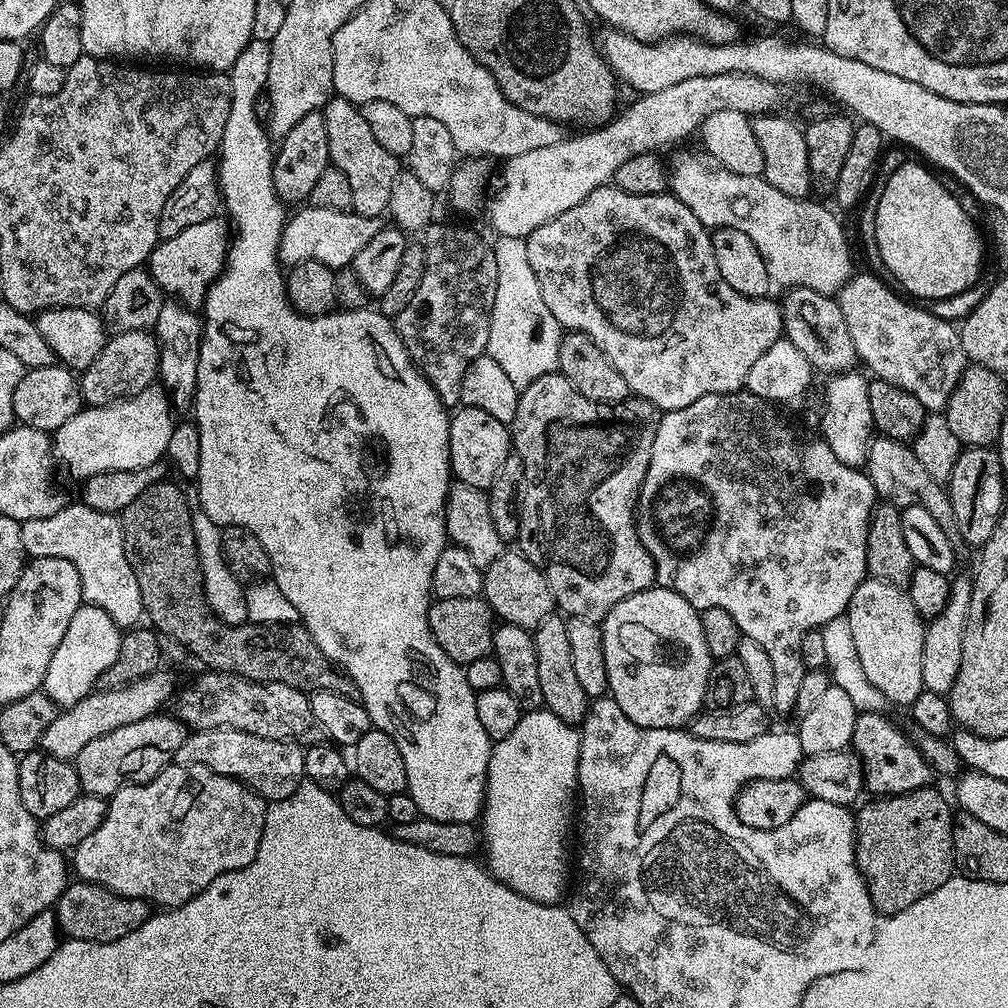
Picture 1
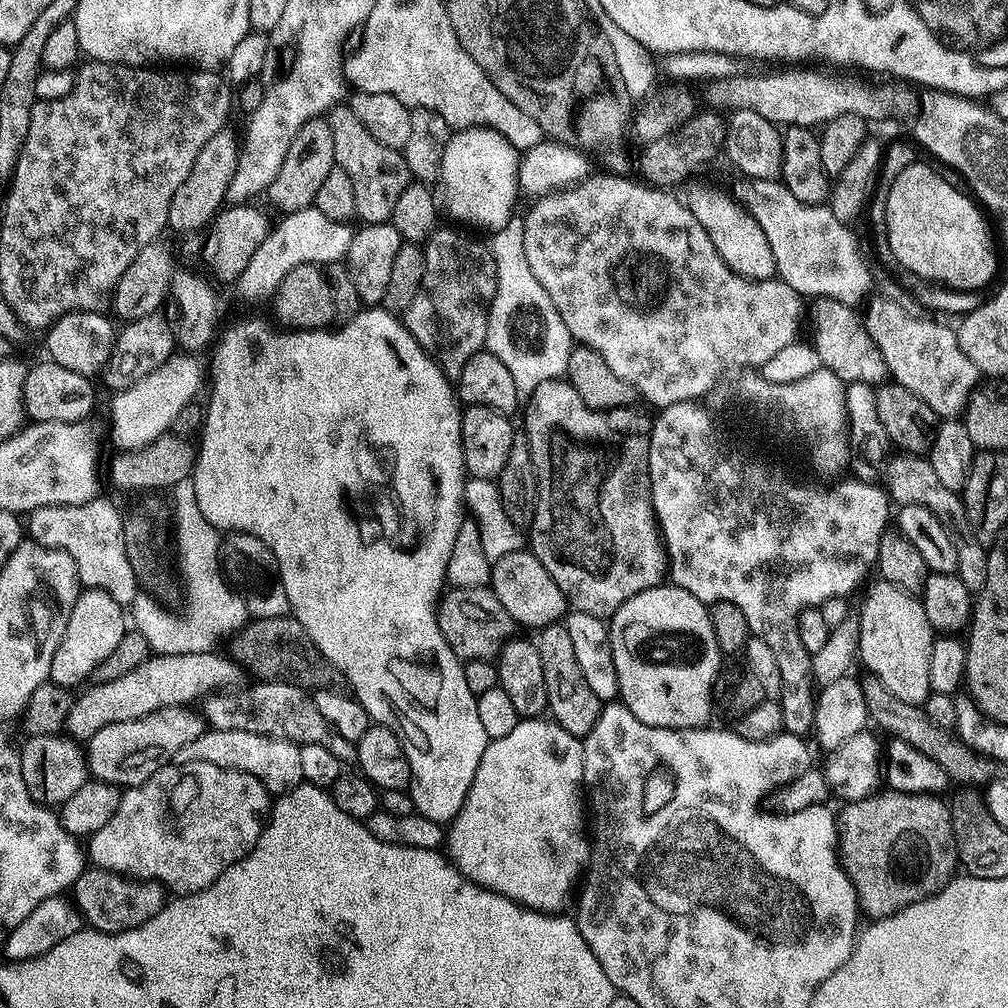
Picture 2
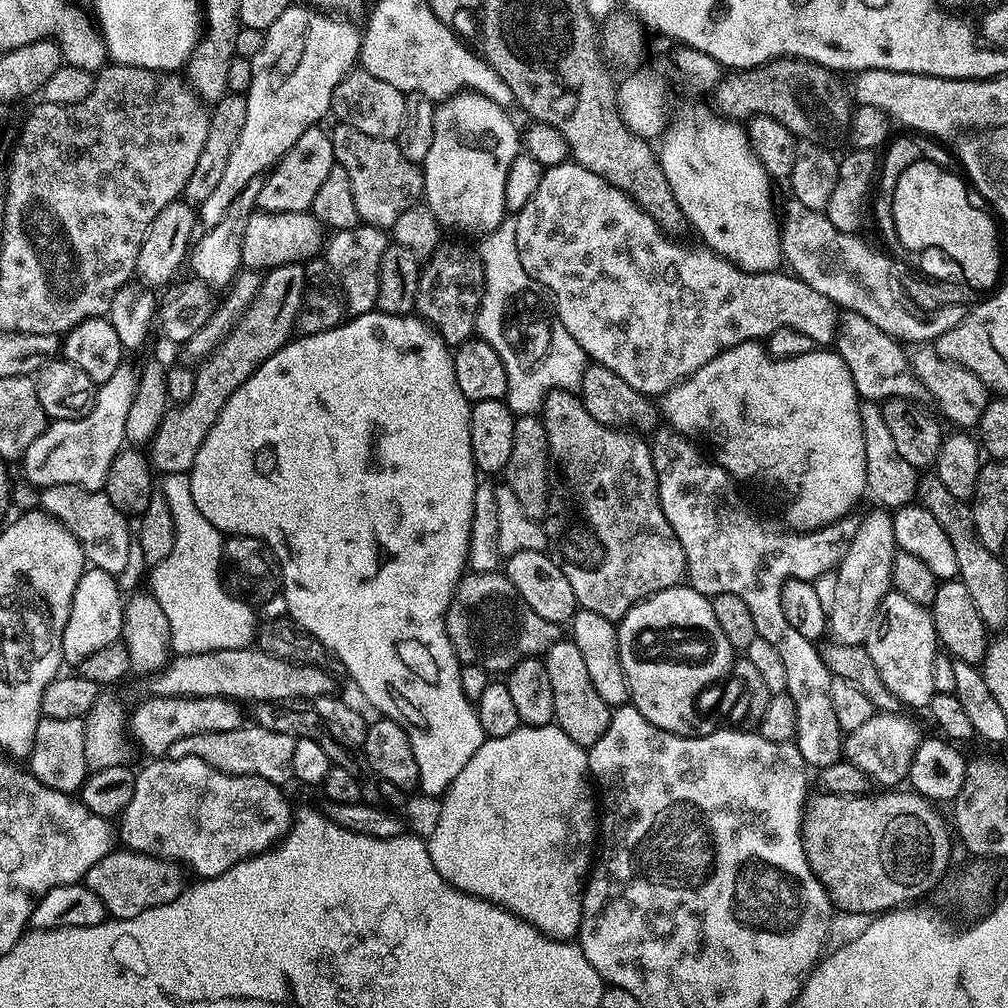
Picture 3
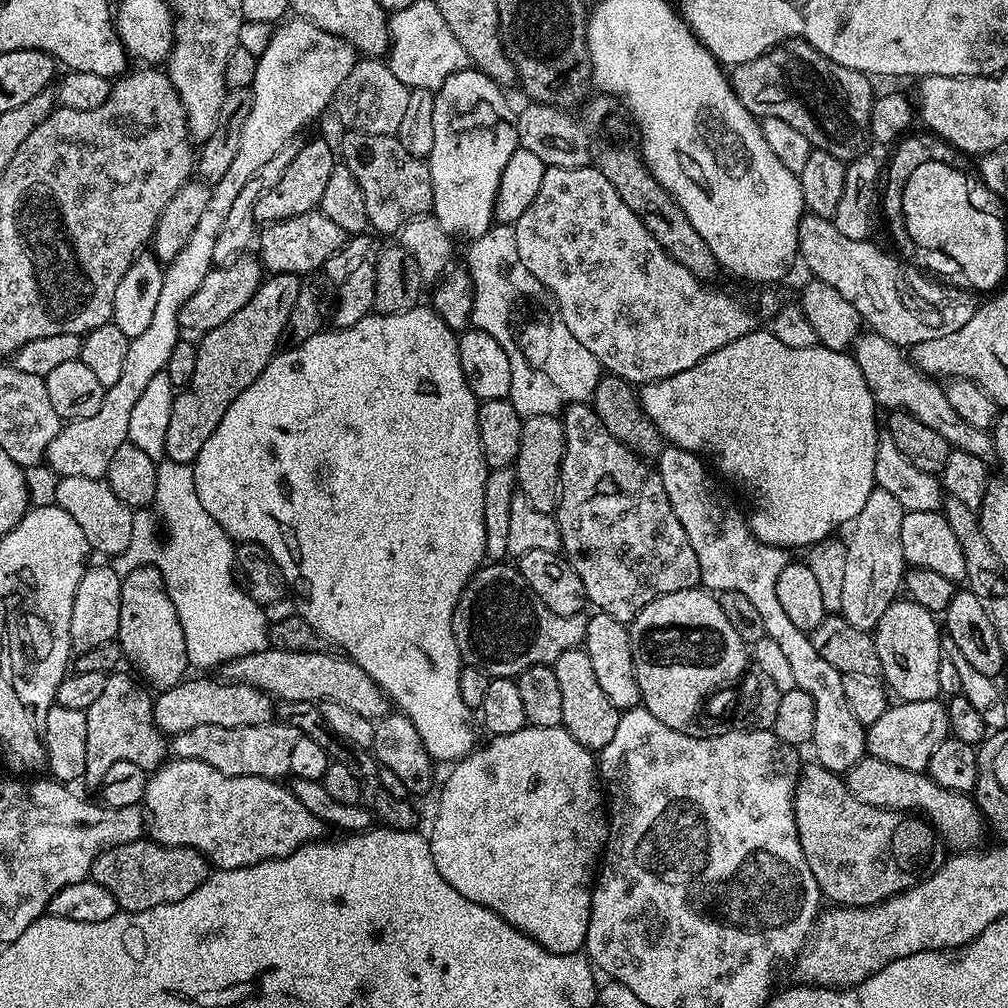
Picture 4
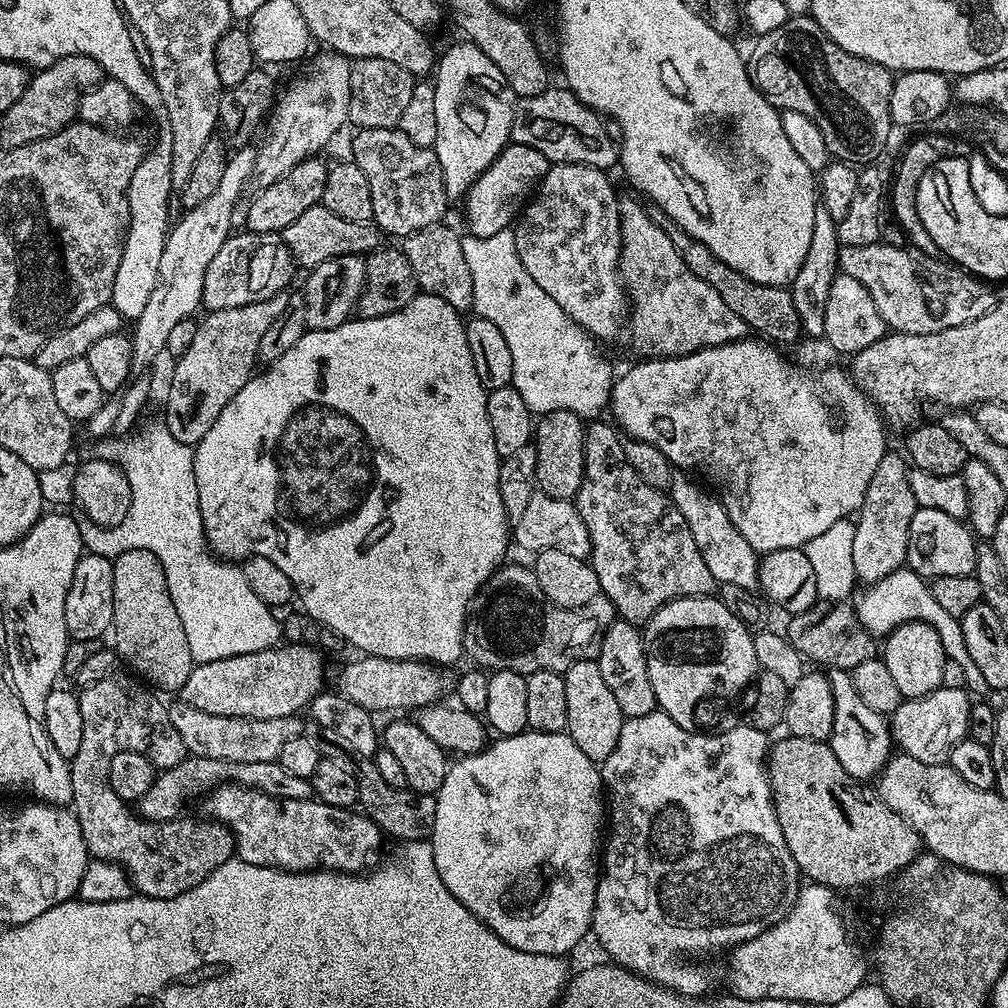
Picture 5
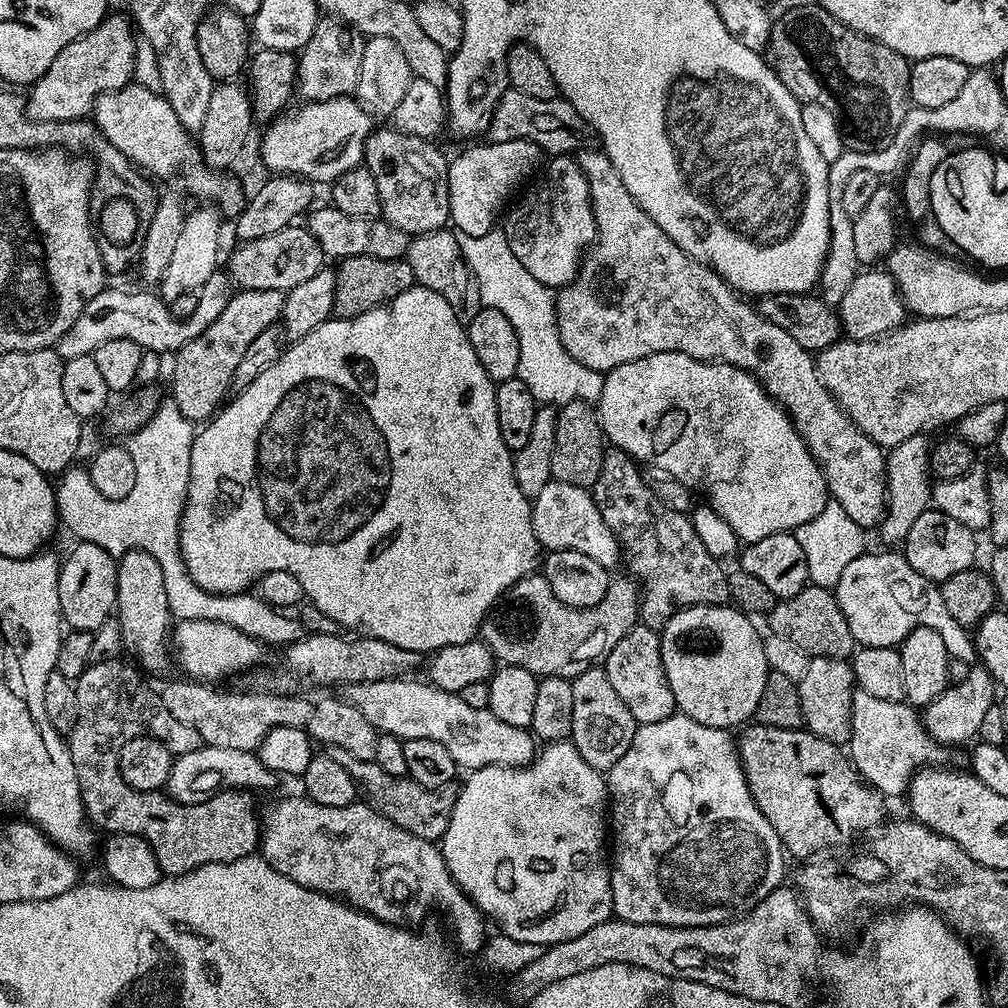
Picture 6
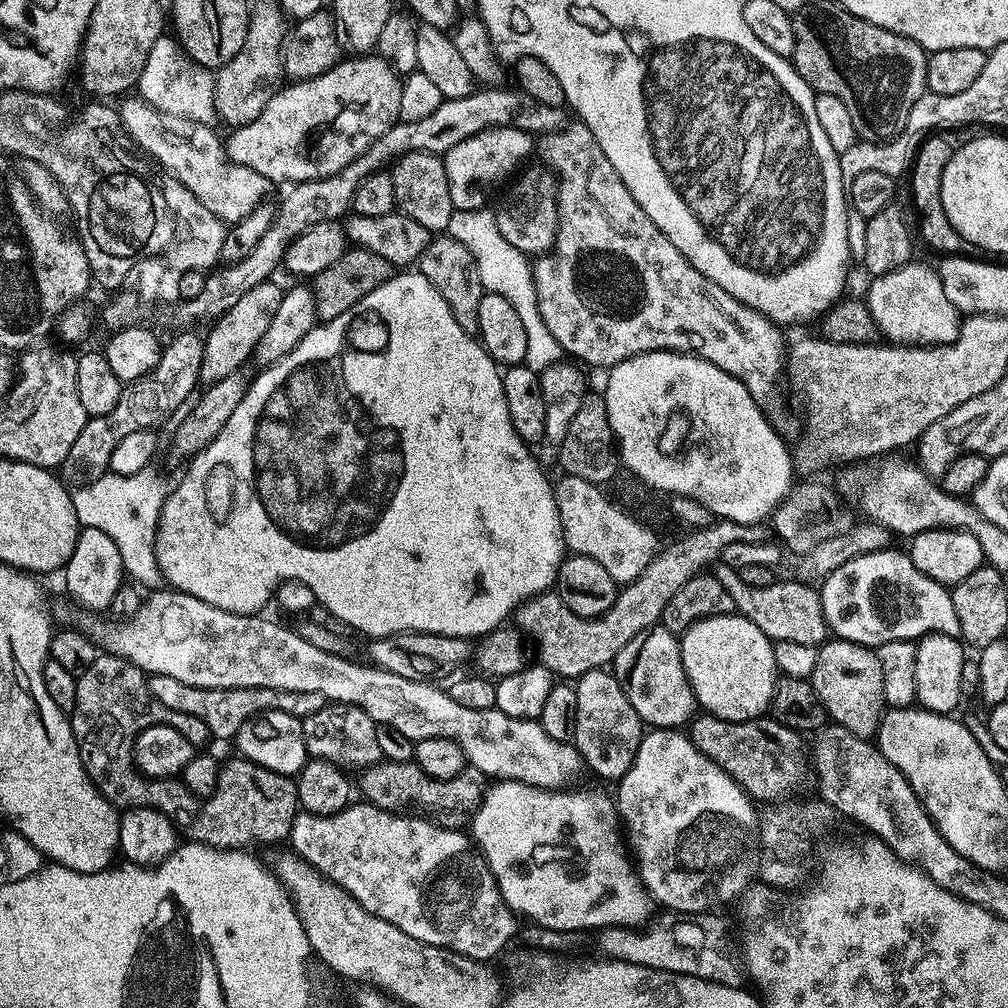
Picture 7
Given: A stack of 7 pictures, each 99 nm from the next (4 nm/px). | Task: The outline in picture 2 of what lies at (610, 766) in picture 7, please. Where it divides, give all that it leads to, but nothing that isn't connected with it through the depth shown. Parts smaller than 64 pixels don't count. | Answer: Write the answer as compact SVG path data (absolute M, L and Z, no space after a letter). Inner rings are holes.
M564 623L548 624L539 629L535 637L535 644L538 646L538 654L542 657L542 671L546 678L546 698L548 699L548 712L551 719L566 734L574 734L578 737L586 737L590 730L594 730L594 722L598 722L602 702L598 694L590 691L582 669L574 658L574 645L570 643L570 634L566 631Z

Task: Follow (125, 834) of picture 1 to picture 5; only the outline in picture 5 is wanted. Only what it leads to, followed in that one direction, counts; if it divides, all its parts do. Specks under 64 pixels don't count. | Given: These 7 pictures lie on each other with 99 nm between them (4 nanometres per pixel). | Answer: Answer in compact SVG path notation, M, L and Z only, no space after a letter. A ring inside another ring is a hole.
M235 782L213 788L203 797L202 803L204 803L205 817L215 820L217 824L228 825L228 829L232 831L232 836L236 839L235 855L254 866L281 868L284 872L327 870L364 874L381 859L382 831L379 826L368 816L350 808L335 808L315 798L271 796L265 792L259 792L257 788L244 788Z

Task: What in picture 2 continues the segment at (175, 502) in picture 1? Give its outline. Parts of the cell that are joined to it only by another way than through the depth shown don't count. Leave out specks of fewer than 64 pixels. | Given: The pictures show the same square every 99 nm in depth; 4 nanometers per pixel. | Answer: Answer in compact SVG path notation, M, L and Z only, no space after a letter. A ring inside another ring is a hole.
M291 614L278 618L249 619L248 623L231 637L231 644L232 659L247 671L249 668L256 675L257 681L293 684L313 693L318 690L345 691L346 681L338 666L327 660L322 650L318 650L318 646L314 646L310 634L306 634L304 627Z

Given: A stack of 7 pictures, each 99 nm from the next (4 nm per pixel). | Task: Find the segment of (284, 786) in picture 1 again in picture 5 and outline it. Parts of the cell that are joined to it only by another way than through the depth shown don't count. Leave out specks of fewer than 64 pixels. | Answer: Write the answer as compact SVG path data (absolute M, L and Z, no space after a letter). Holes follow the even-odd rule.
M183 702L171 705L173 724L182 736L187 751L202 758L218 758L222 762L237 764L238 762L270 762L279 760L282 746L296 736L296 728L304 728L305 721L296 724L299 715L286 718L266 718L251 720L237 716L222 714L206 714L206 710L198 710Z

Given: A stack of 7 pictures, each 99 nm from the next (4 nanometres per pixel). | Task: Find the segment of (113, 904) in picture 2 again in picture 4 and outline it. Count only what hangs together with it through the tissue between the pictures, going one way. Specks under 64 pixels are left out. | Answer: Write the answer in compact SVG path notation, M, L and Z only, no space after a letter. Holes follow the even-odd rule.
M141 838L109 846L96 855L90 878L110 894L114 894L117 909L141 912L154 906L173 904L198 890L210 875L207 858L197 848L166 846L151 838Z

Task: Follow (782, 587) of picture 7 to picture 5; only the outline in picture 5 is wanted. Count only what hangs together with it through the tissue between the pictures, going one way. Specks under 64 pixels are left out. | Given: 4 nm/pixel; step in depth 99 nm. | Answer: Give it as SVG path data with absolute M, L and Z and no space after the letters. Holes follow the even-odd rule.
M818 602L810 610L795 613L786 629L788 641L799 650L805 661L814 663L824 670L843 668L851 670L862 666L862 662L873 659L878 652L878 644L871 632L865 630L856 617L851 603Z

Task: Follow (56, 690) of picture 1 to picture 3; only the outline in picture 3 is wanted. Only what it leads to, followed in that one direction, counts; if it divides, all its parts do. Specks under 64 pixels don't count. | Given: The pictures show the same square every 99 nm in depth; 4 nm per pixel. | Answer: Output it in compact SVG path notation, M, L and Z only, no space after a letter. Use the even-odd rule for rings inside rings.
M85 567L82 578L78 578L78 586L74 586L74 602L70 606L66 630L62 634L65 665L78 666L82 658L96 653L101 646L110 646L110 642L121 639L126 596L120 591L122 588L117 577L101 568Z

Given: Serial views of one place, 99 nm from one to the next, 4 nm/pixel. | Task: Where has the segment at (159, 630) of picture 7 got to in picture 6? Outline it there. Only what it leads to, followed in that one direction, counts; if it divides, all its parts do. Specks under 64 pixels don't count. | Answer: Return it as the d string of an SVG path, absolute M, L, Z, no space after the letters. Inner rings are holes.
M180 620L171 629L170 644L174 649L174 660L184 667L185 677L201 682L220 682L227 676L248 672L264 660L265 645L250 634L230 626L226 622L213 620ZM416 678L349 684L346 699L366 714L366 722L373 724L377 733L385 732L402 741L430 738L434 742L442 742L464 770L486 766L523 768L536 759L538 744L529 729L501 722L487 708L474 710L474 706L462 702L455 692L446 692L429 682L419 684L412 679Z

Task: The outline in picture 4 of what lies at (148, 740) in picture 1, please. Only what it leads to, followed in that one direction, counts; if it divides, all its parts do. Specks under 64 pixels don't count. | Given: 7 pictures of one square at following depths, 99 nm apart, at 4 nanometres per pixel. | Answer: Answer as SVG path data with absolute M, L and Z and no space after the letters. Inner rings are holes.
M185 678L173 688L161 691L152 701L153 721L169 737L192 730L194 726L258 726L274 716L274 700L267 692L249 684ZM220 683L220 684L219 684Z

